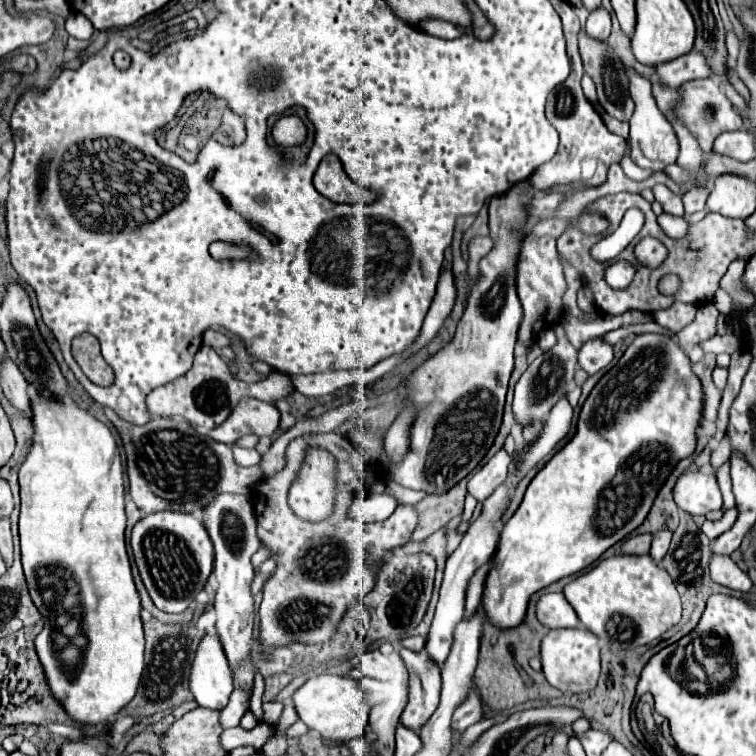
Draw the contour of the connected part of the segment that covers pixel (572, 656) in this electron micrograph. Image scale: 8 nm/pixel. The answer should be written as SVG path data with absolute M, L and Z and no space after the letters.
M586 628L550 630L542 640L542 672L564 694L582 694L596 688L600 676L600 640Z

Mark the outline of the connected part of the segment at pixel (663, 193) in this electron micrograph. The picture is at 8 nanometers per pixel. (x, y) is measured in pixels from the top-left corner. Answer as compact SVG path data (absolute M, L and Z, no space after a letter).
M656 184L656 186L652 188L652 192L654 192L654 198L662 204L664 212L668 212L668 214L684 214L682 198L676 196L674 192L670 192L664 184Z

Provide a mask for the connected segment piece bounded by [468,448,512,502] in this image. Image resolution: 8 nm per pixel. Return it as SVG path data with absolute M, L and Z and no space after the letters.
M504 448L498 450L498 452L468 480L468 492L470 492L478 502L484 502L486 496L490 496L490 494L494 492L494 488L498 488L498 484L502 484L502 480L506 480L510 462L512 462L512 456L510 456Z

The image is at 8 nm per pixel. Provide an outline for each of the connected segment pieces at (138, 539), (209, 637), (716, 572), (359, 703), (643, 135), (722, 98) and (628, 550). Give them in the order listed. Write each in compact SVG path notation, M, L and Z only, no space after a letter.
M170 510L148 514L132 528L130 546L142 582L152 602L162 612L172 612L172 614L184 612L194 602L196 594L204 588L212 572L214 548L210 536L202 526L202 522L196 520L192 514L170 512Z
M214 632L206 634L192 662L190 690L198 706L210 710L222 710L228 704L230 692L234 690L232 670L226 662L224 650Z
M712 554L710 560L710 576L714 582L728 586L732 590L738 592L748 592L752 588L752 582L748 578L746 572L742 572L732 560L730 556L722 556L722 554Z
M334 674L314 676L294 692L292 702L300 720L308 726L308 730L324 738L326 742L346 744L354 738L360 738L368 726L366 696L360 690L360 684L350 676L334 676Z
M628 72L628 76L630 76L630 96L636 106L636 110L630 118L630 148L632 148L630 156L638 166L660 172L660 170L664 170L664 166L676 162L678 138L676 138L672 124L666 120L666 116L662 116L662 112L656 106L656 100L654 100L652 88L650 88L652 82L636 72Z
M712 78L690 80L690 84L682 84L678 88L678 94L682 96L682 104L678 104L678 116L682 116L682 124L686 124L686 128L690 128L690 132L694 132L694 138L698 140L704 154L708 154L712 150L714 140L722 132L742 128L742 118L734 112L732 102L726 98L726 94L718 88L718 84Z
M638 534L638 536L628 538L628 540L622 544L620 552L622 552L622 554L636 554L636 556L638 556L638 554L648 554L650 542L652 542L652 536L650 536L650 534Z

